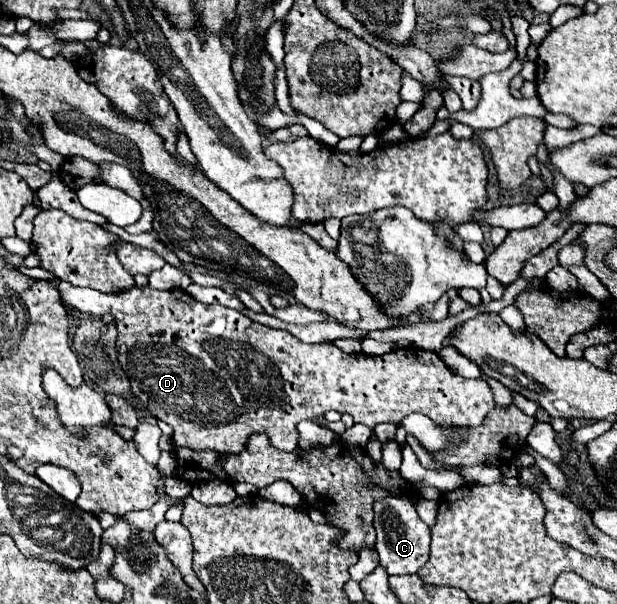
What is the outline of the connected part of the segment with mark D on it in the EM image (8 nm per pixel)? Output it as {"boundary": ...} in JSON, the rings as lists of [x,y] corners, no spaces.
{"boundary":[[[52,278],[48,280],[50,286],[56,286],[56,290],[60,292],[60,300],[62,302],[68,302],[68,306],[74,306],[78,308],[80,312],[86,312],[94,318],[100,318],[102,314],[112,314],[114,316],[114,324],[118,328],[118,342],[116,342],[116,350],[118,350],[118,362],[120,366],[124,368],[124,372],[128,374],[128,380],[130,380],[130,386],[132,386],[132,394],[136,398],[140,398],[140,402],[146,404],[146,410],[170,424],[174,428],[174,444],[176,446],[186,446],[190,450],[216,450],[216,452],[222,452],[222,454],[240,454],[244,450],[244,446],[248,444],[248,438],[256,432],[264,432],[272,446],[276,446],[278,450],[284,450],[284,452],[292,452],[296,450],[298,446],[298,424],[302,420],[308,420],[308,422],[316,422],[320,416],[324,416],[328,410],[336,410],[340,414],[350,414],[354,418],[354,424],[364,424],[368,426],[370,430],[374,430],[376,424],[382,424],[382,422],[392,422],[392,424],[400,424],[402,418],[406,418],[408,414],[412,412],[420,412],[424,416],[428,416],[432,422],[436,424],[442,424],[442,426],[480,426],[484,422],[484,418],[488,416],[488,412],[492,408],[496,408],[496,402],[494,402],[494,394],[490,390],[490,386],[484,382],[484,380],[468,380],[468,378],[462,378],[458,374],[454,374],[442,360],[436,352],[428,352],[428,350],[420,350],[416,346],[410,346],[410,348],[394,348],[392,352],[388,354],[382,354],[382,356],[366,356],[366,354],[344,354],[342,350],[338,350],[334,344],[330,342],[322,342],[322,344],[304,344],[300,342],[296,336],[292,336],[288,330],[276,330],[276,328],[270,328],[270,326],[264,326],[264,324],[258,324],[254,320],[250,320],[248,316],[244,316],[242,312],[236,312],[236,310],[230,310],[230,308],[224,308],[220,304],[214,304],[214,306],[208,306],[208,304],[202,304],[198,300],[194,300],[188,292],[184,290],[154,290],[154,288],[132,288],[128,292],[120,292],[120,294],[102,294],[94,288],[78,288],[78,286],[72,286],[68,282],[62,282],[58,278]]]}

